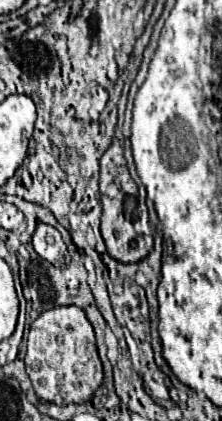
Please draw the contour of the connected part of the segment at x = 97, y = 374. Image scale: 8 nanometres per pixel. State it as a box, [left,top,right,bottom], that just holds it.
[26,307,102,405]

